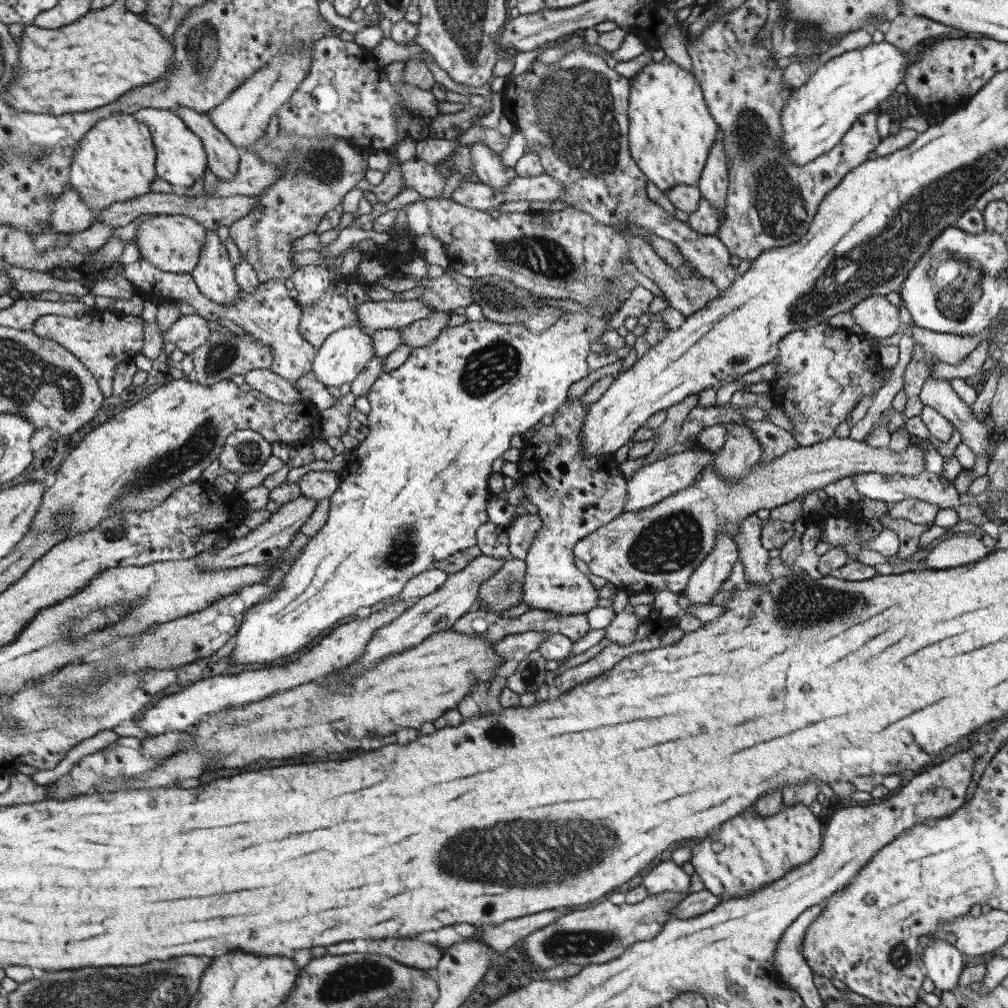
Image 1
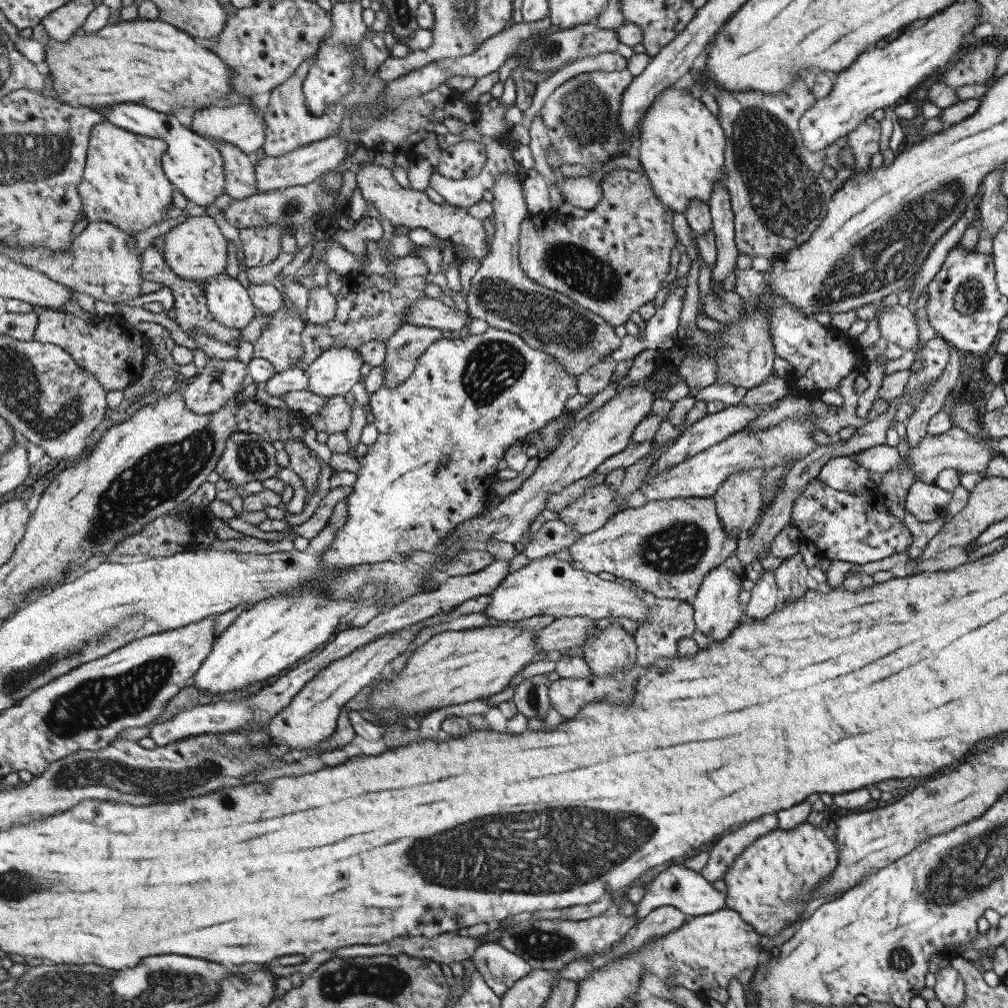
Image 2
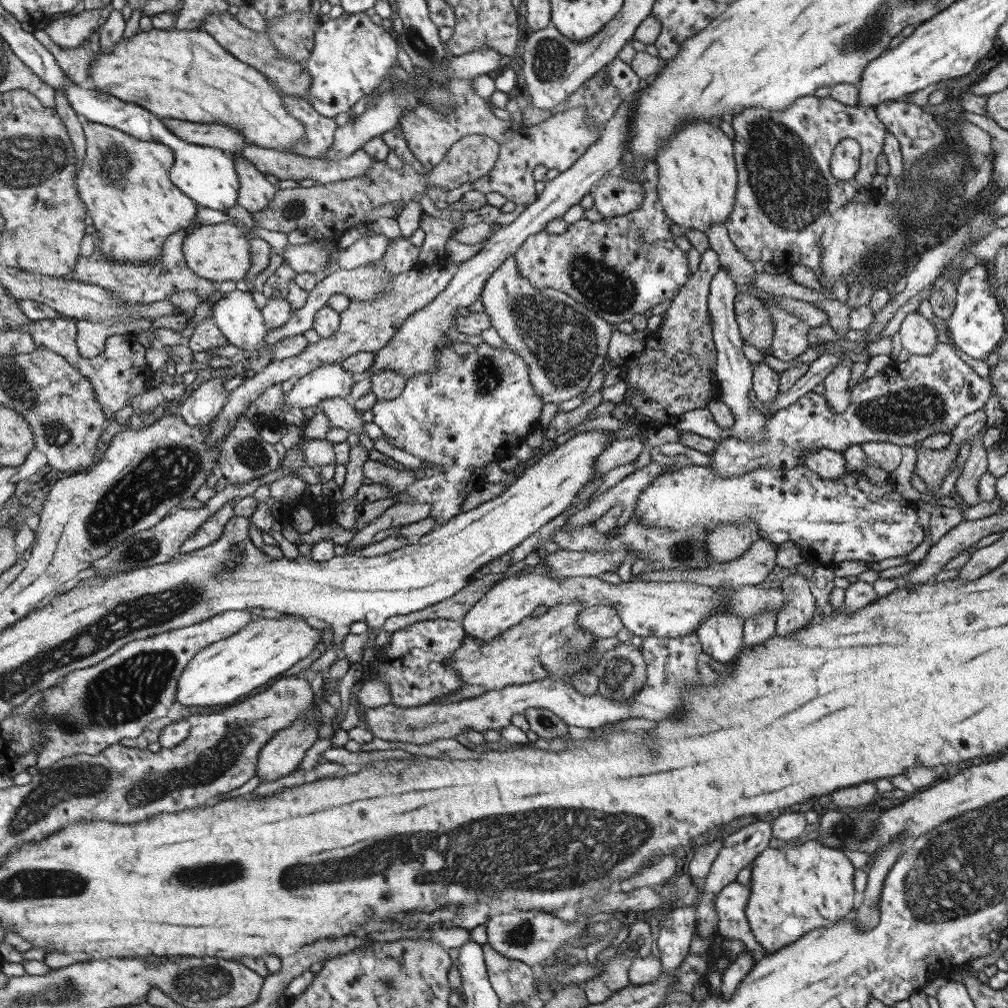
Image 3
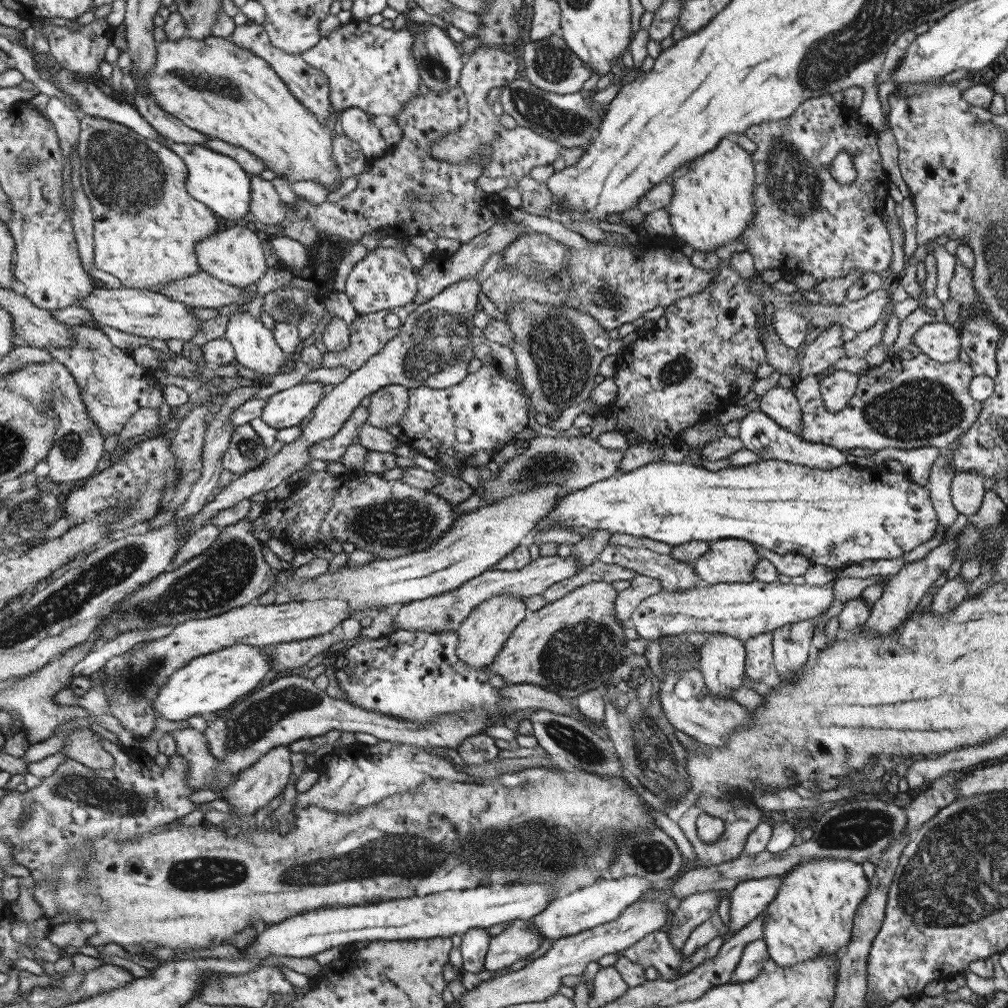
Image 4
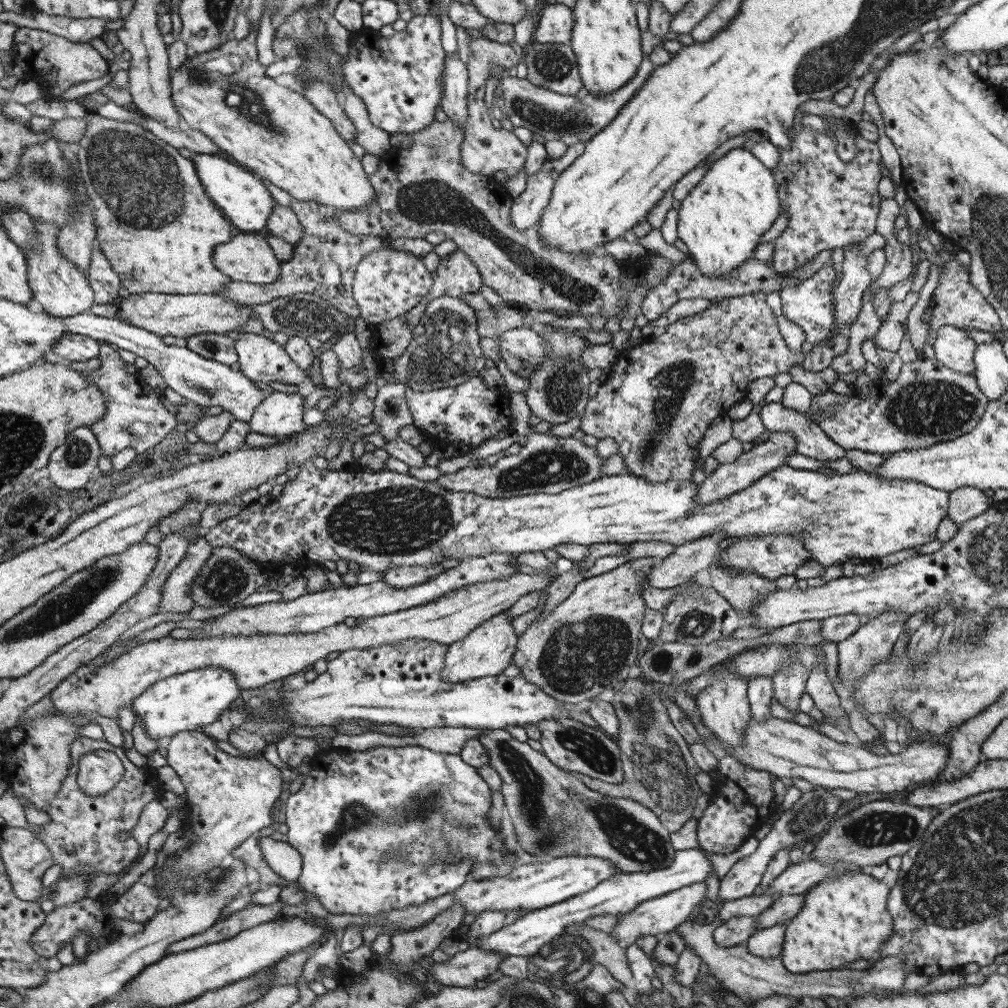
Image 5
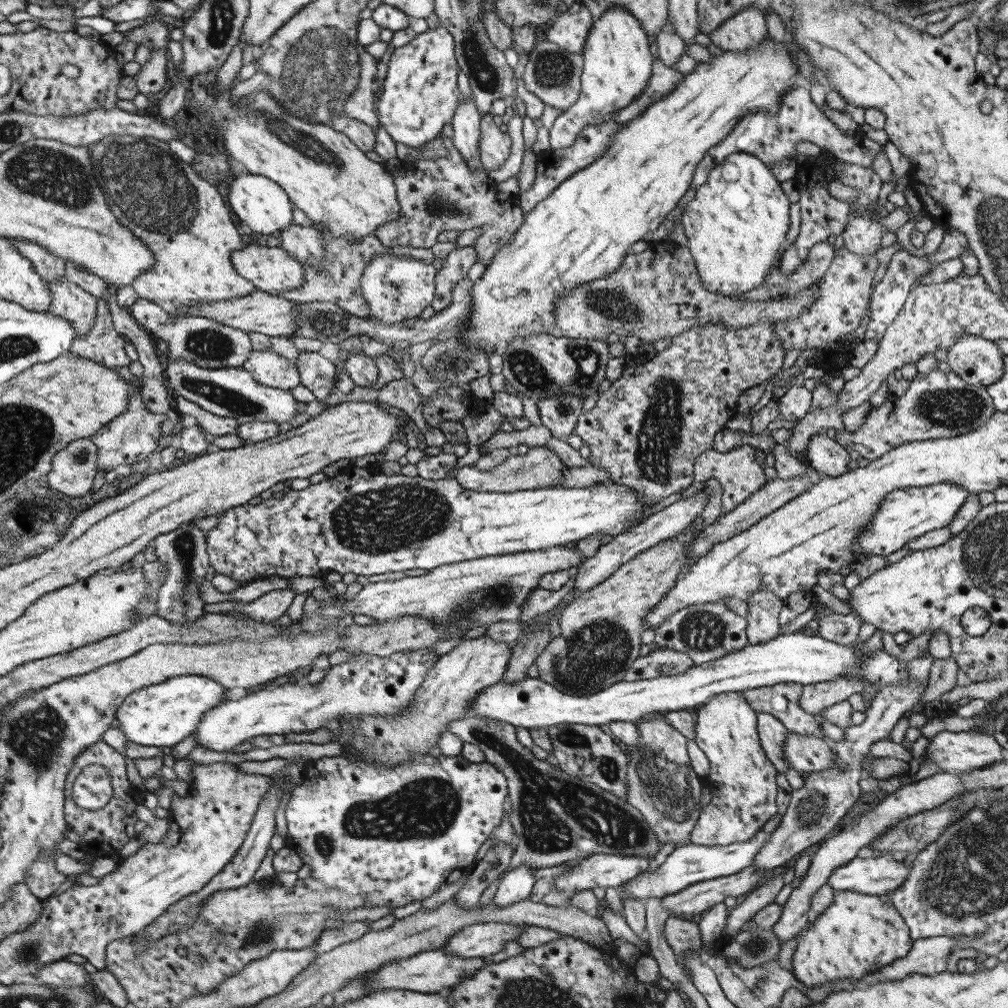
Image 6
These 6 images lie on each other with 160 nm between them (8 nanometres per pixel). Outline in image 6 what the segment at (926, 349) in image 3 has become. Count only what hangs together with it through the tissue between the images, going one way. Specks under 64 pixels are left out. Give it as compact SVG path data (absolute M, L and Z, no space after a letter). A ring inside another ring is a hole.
M962 334L947 350L949 370L967 384L983 387L1003 374L1003 356L994 342Z

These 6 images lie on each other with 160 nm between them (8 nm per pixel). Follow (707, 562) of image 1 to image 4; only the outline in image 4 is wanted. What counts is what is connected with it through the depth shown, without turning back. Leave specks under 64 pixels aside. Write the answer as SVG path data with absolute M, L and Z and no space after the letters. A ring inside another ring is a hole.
M714 634L699 645L698 667L704 678L705 692L711 698L727 698L742 686L744 642L734 636Z

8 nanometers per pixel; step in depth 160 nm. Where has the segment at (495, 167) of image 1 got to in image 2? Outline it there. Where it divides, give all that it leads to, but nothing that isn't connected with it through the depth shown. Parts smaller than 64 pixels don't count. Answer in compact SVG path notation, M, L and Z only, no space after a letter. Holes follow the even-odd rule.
M503 171L490 188L495 233L487 255L471 278L466 312L473 318L484 320L491 328L518 334L525 346L549 354L551 360L560 362L566 373L577 378L592 364L620 348L620 339L613 327L594 312L586 311L564 294L551 291L524 276L518 263L517 240L519 225L528 211L521 186L515 175Z

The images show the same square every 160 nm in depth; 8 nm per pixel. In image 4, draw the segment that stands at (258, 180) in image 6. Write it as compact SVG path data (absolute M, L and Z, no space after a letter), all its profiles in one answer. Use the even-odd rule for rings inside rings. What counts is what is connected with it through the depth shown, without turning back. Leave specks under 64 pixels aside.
M165 141L164 146L178 154L179 158L182 158L182 161L186 163L185 187L187 194L201 202L220 221L233 221L237 224L242 224L243 218L249 214L249 174L229 156L209 150L203 145Z

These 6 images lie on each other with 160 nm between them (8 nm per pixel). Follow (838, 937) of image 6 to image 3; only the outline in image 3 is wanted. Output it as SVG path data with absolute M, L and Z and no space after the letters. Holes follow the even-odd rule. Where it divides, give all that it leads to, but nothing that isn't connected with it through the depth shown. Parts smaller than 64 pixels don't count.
M815 839L806 842L780 841L775 848L765 847L751 863L749 896L743 912L749 930L767 952L795 942L803 933L832 925L842 919L853 906L853 866L841 850L823 846Z

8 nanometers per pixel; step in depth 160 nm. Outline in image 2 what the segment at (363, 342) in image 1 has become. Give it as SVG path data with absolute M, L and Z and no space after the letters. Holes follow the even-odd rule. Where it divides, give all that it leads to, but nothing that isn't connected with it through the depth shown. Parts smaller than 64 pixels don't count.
M329 348L321 352L304 370L308 376L308 391L325 398L343 397L359 380L362 363L353 348Z

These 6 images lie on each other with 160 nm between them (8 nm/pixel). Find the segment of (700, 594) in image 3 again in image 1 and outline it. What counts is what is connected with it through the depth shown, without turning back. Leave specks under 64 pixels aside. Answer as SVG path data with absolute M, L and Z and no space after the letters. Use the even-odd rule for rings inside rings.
M580 397L566 398L550 417L531 428L531 438L524 440L520 458L516 462L520 475L513 482L521 485L521 491L525 493L528 501L537 507L536 514L541 519L541 526L523 558L526 571L524 582L519 589L522 594L520 603L527 604L529 609L550 610L557 614L585 614L595 607L599 599L597 591L591 587L587 576L575 567L572 548L578 540L603 526L603 523L611 522L621 512L625 512L623 505L627 495L626 480L611 454L584 457L582 453L580 432L586 411L587 408L583 406Z

